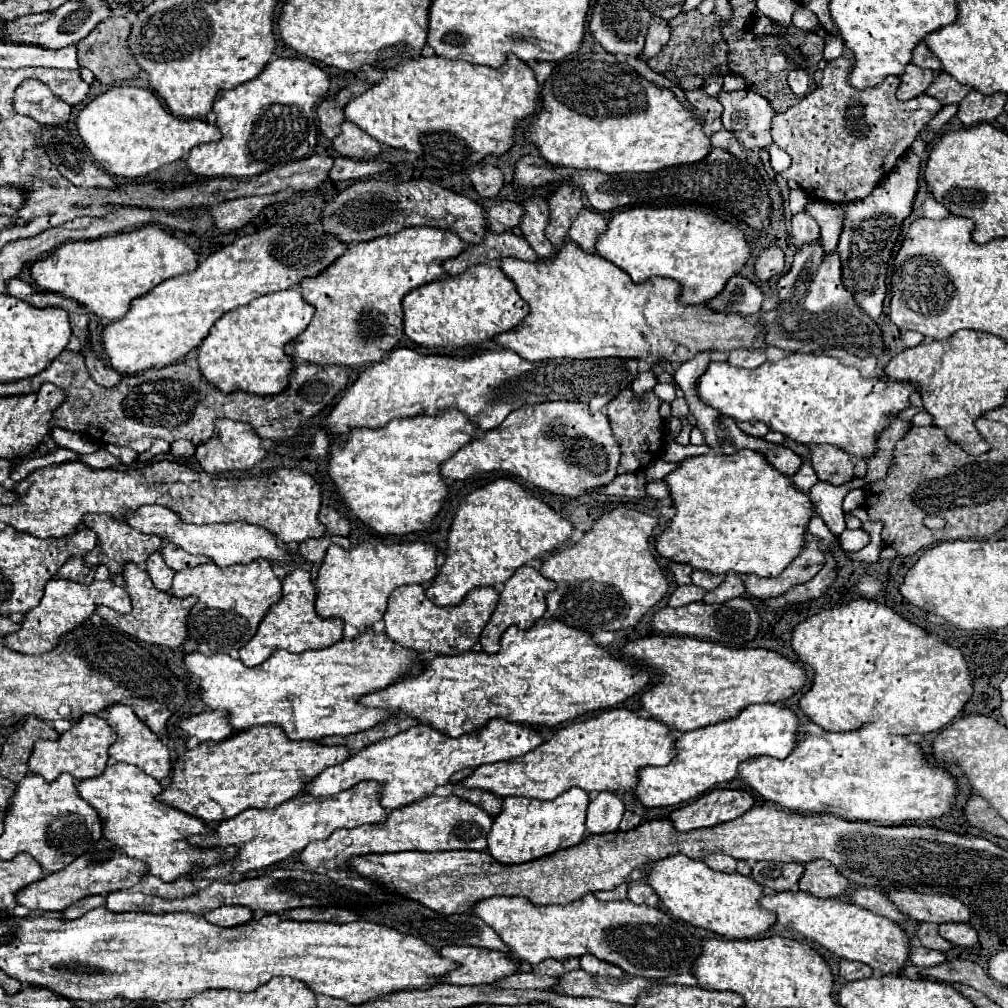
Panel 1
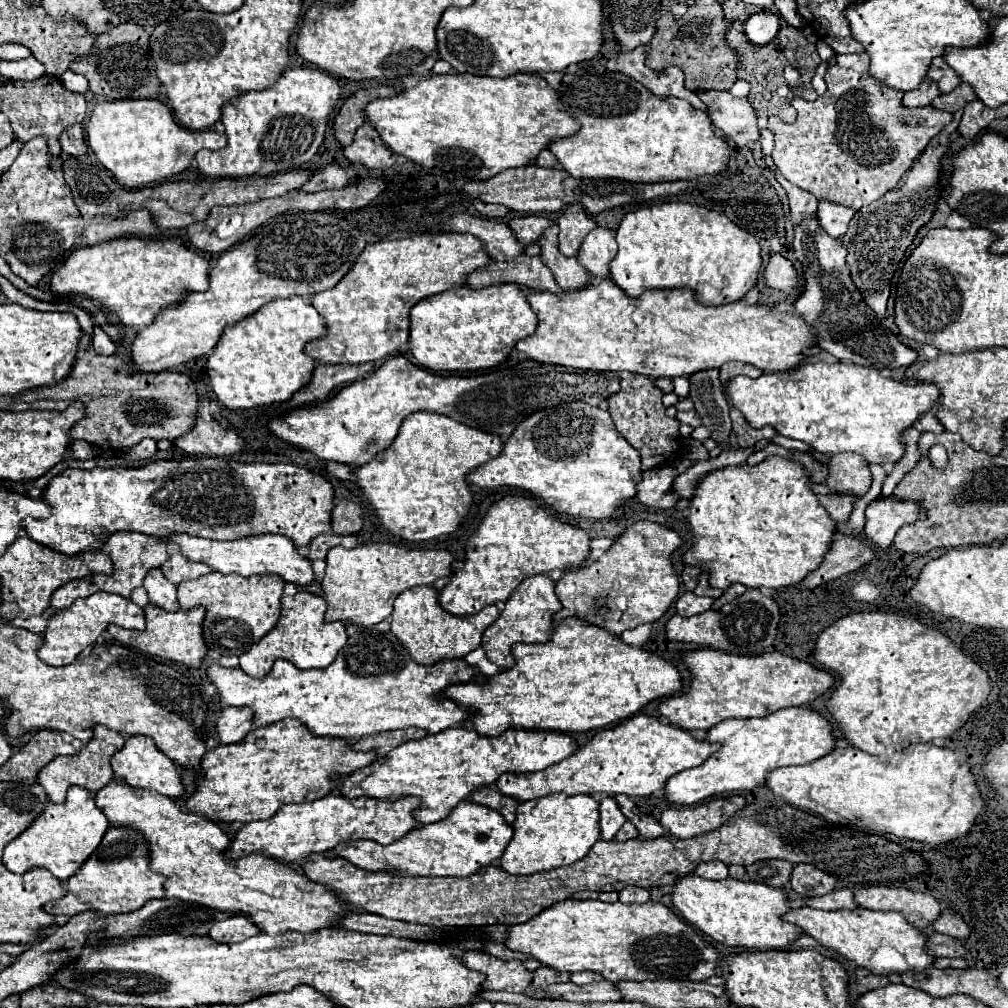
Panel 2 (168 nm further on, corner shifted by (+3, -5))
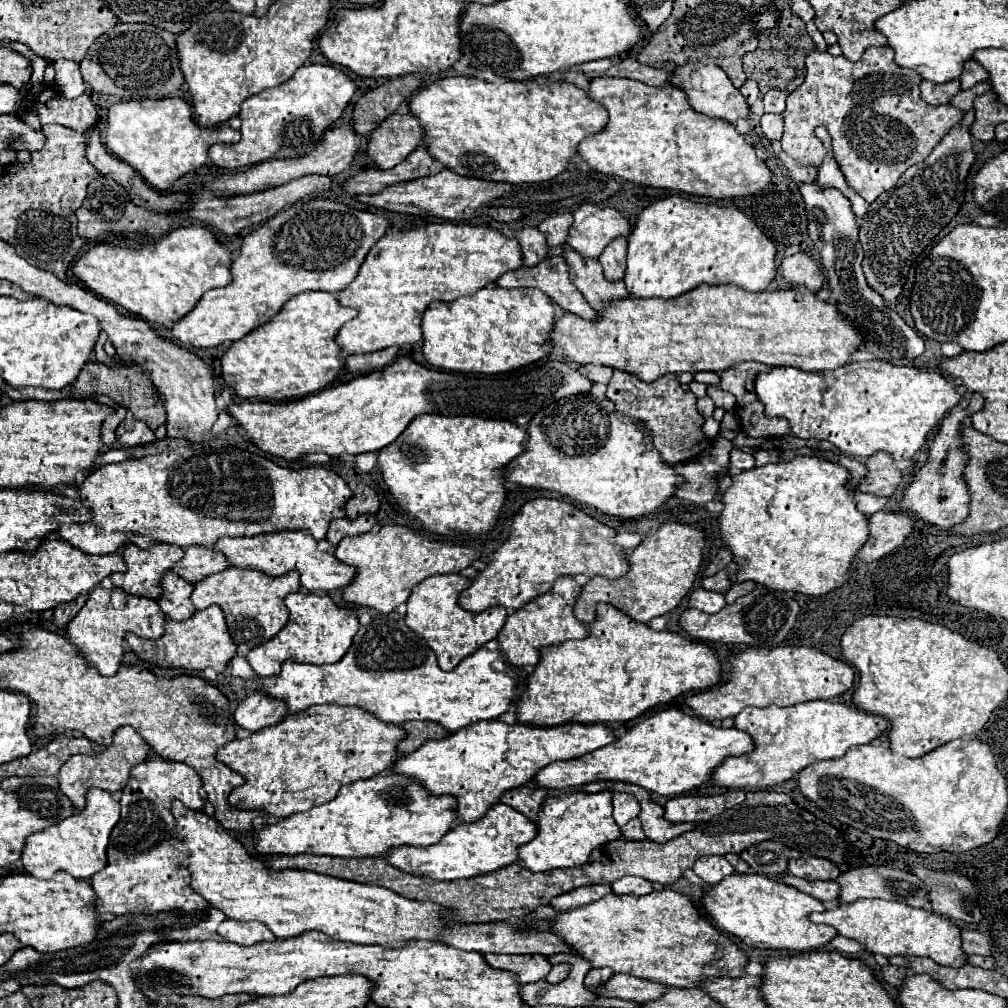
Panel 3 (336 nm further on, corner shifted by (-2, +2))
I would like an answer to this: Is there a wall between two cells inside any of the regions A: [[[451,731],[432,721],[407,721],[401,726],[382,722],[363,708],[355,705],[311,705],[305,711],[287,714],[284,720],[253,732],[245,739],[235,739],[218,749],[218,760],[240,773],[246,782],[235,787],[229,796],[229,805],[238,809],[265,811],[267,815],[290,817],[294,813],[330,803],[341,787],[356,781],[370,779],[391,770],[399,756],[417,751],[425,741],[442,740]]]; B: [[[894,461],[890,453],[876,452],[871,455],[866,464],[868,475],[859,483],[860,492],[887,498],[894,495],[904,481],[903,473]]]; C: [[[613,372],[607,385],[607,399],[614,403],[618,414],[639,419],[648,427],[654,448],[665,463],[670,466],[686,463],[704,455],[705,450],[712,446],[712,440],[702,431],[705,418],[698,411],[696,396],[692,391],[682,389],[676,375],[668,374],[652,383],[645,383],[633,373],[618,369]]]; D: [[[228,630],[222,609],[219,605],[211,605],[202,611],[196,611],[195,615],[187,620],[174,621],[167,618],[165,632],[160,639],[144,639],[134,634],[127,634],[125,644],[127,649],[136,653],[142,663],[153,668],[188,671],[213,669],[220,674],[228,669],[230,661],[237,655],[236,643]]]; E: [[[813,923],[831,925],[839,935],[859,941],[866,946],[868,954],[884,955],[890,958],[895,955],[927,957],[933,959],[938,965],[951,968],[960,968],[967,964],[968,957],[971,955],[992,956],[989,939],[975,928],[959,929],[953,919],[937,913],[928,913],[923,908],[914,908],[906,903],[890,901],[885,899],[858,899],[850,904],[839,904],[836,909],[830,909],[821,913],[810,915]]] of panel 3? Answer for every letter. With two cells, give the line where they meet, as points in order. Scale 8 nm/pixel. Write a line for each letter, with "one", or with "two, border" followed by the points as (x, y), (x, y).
A: two, border (400, 726), (406, 731), (405, 737), (396, 748), (400, 754)
B: one
C: one
D: one
E: two, border (961, 931), (961, 948), (969, 955)

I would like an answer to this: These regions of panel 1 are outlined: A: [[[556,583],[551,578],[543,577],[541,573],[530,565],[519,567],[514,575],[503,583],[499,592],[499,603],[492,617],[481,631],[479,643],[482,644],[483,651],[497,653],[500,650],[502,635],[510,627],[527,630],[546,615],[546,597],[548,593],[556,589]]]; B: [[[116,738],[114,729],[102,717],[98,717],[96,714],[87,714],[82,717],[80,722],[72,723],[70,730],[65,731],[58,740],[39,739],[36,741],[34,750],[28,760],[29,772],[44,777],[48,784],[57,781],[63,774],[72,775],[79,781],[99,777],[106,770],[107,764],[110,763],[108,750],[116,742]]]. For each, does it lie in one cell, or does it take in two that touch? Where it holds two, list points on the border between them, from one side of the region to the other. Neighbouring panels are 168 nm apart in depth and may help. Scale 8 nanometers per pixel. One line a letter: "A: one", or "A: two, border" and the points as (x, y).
A: one
B: one

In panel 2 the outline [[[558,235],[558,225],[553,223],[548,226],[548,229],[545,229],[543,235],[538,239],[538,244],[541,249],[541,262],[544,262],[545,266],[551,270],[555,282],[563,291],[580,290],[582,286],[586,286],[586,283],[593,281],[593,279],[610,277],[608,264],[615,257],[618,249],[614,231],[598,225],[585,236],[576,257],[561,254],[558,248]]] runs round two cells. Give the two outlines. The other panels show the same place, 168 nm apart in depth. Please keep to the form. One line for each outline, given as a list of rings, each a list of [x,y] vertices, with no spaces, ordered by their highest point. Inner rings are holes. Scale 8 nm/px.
[[[558,225],[548,226],[543,235],[538,239],[541,249],[541,262],[551,270],[555,282],[563,291],[580,290],[586,283],[593,281],[592,274],[582,266],[577,257],[563,256],[558,248]]]
[[[598,225],[585,236],[576,257],[594,279],[602,279],[610,277],[608,264],[617,254],[617,249],[614,231]]]

